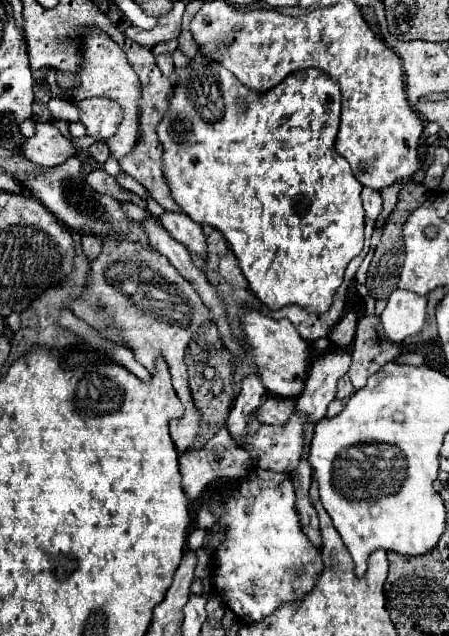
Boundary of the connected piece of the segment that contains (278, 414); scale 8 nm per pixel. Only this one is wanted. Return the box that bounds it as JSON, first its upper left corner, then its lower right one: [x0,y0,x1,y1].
[254,397,294,425]

